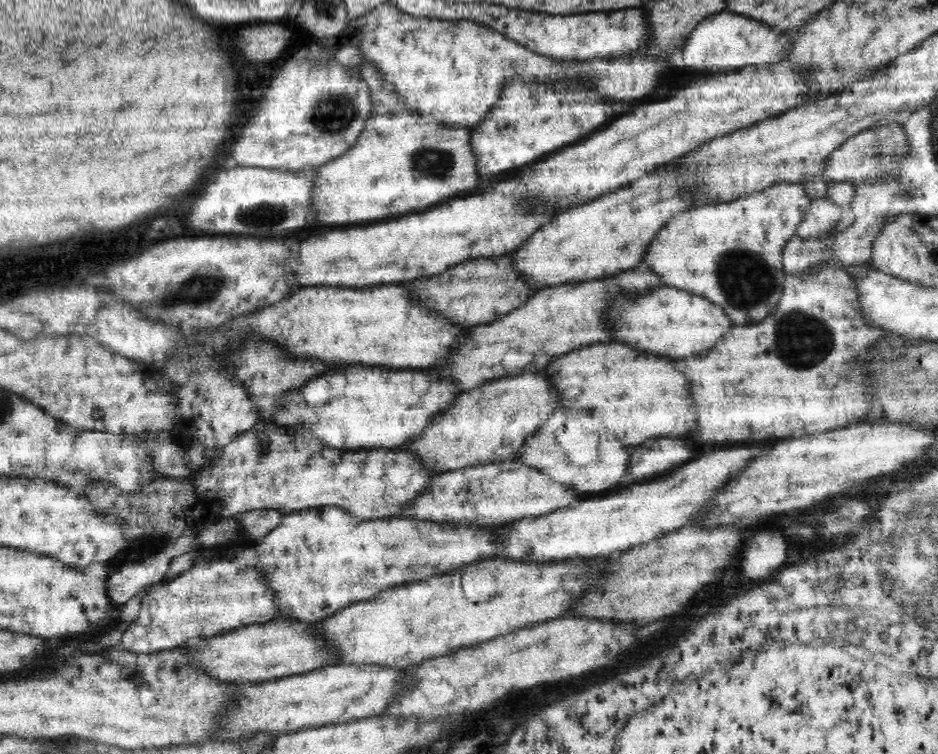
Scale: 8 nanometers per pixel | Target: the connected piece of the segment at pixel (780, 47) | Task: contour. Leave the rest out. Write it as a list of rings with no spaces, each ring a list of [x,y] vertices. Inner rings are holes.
[[[724,9],[722,12],[708,15],[686,38],[679,59],[680,64],[690,69],[736,70],[742,66],[780,62],[788,58],[795,33],[797,31],[778,33],[764,23]]]

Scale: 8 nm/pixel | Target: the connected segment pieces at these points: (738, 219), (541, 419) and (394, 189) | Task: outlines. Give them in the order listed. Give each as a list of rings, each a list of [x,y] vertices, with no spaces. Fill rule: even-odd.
[[[784,182],[727,203],[696,206],[666,222],[666,226],[648,245],[644,263],[650,266],[666,287],[684,290],[714,302],[724,309],[732,322],[736,322],[735,325],[752,325],[752,322],[760,322],[770,315],[772,307],[783,296],[786,274],[782,252],[784,246],[795,238],[812,201],[802,184]]]
[[[546,372],[498,377],[467,390],[464,398],[456,398],[448,410],[434,417],[432,426],[406,442],[408,446],[404,444],[401,448],[412,450],[426,467],[444,468],[444,471],[500,460],[508,462],[516,458],[524,440],[536,434],[558,404],[558,389],[554,389]]]
[[[364,61],[360,69],[361,78],[369,85],[372,114],[356,144],[346,154],[332,159],[318,170],[318,180],[312,188],[316,224],[358,224],[366,220],[382,220],[396,214],[424,210],[436,202],[456,196],[460,190],[474,188],[480,173],[476,167],[476,155],[472,153],[470,145],[471,129],[440,125],[432,117],[416,113],[416,109],[410,109],[398,99],[394,85],[384,81],[382,73],[374,67],[374,63]]]

